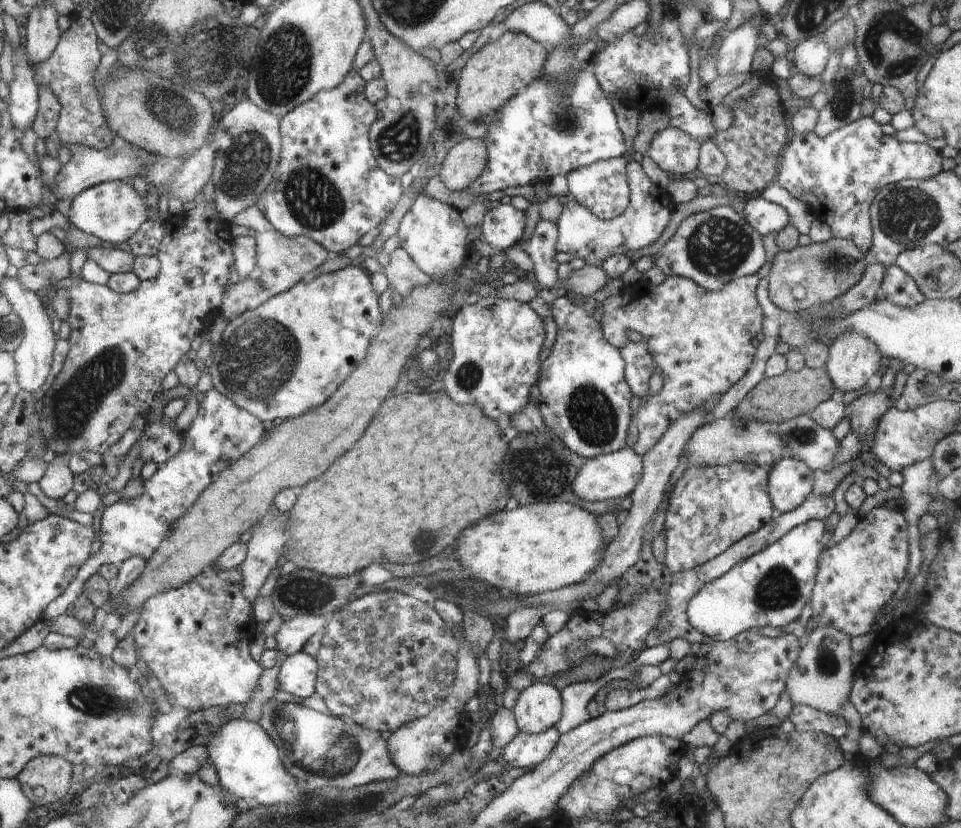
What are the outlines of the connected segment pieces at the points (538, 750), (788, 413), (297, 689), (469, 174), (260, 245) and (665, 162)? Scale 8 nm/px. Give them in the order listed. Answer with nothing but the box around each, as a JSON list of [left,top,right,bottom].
[[499,726,560,769],[737,367,834,425],[278,650,319,698],[439,137,488,191],[250,219,328,295],[645,127,704,174]]

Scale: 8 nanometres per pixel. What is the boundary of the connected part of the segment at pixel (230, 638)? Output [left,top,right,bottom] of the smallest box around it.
[130,568,262,713]

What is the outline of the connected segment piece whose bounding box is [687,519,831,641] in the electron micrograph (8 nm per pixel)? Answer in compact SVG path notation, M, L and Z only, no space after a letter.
M812 519L789 530L780 540L735 564L719 579L705 584L691 600L687 617L704 636L727 641L760 626L784 628L811 600L819 556L829 546L826 521Z

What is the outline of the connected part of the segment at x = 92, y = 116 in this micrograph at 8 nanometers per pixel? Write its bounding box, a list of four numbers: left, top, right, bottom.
[26,11,116,150]

